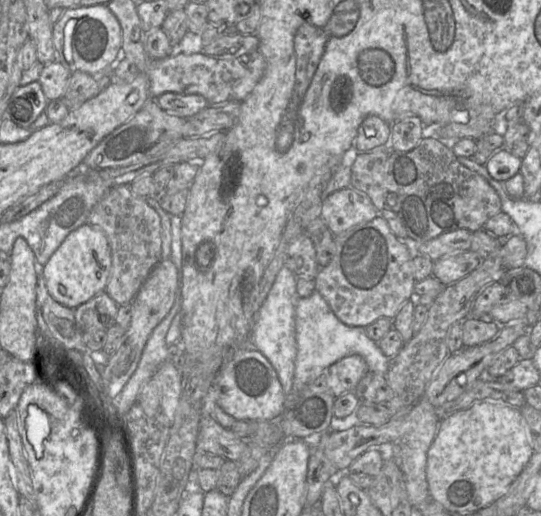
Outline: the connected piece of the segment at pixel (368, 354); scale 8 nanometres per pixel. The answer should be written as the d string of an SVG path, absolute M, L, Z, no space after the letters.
M316 290L307 298L299 298L296 303L295 336L295 371L291 392L286 396L285 408L291 406L294 395L344 357L359 355L365 360L369 371L382 376L387 372L389 358L382 353L378 344L367 336L365 327L347 326L342 323Z

